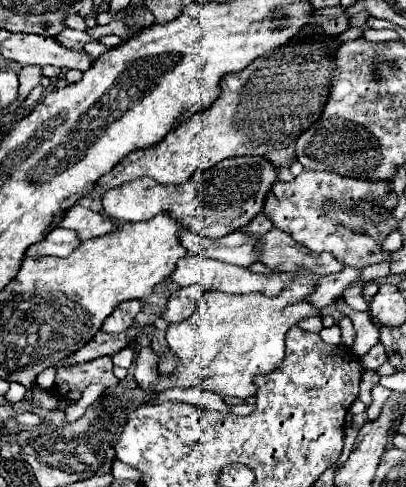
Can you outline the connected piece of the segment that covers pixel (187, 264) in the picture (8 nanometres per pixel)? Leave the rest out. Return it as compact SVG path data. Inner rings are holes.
M186 255L178 261L176 271L170 277L178 287L186 287L186 285L200 285L206 291L222 291L222 293L268 293L268 297L274 297L278 291L286 289L286 285L290 285L290 281L294 281L292 273L272 273L272 275L258 275L252 273L246 267L238 267L238 265L226 265L222 261L214 261L214 259L206 259L206 257L194 257L194 255Z

